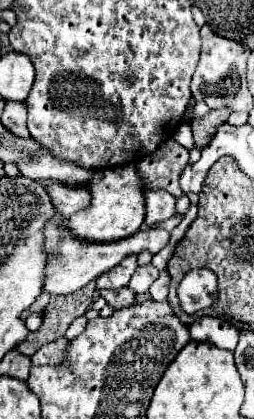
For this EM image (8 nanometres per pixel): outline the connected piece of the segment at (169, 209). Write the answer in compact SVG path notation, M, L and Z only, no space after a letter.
M149 190L145 192L145 224L155 226L175 214L175 196L165 190Z

